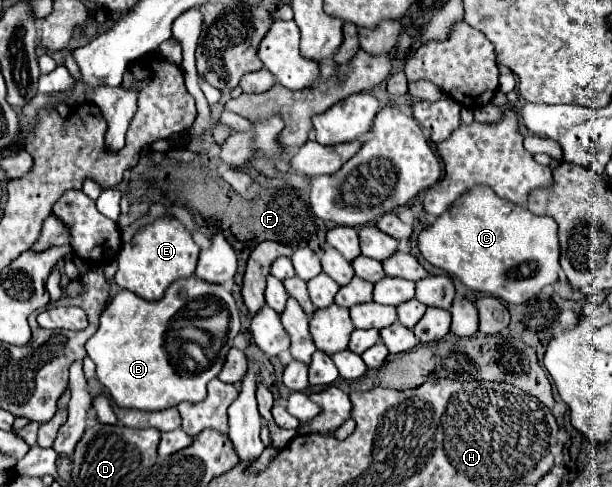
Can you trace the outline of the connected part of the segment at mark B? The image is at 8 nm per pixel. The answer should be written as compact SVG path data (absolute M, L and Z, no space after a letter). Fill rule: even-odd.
M215 234L211 238L211 246L199 254L199 264L195 270L195 276L199 278L191 276L175 280L167 288L165 296L155 302L143 300L129 290L121 290L115 298L111 298L107 310L101 314L99 330L87 342L87 354L97 364L97 378L111 392L117 406L135 410L165 410L183 400L201 402L207 396L207 382L219 374L227 356L227 348L233 346L233 342L207 342L207 348L197 348L199 356L193 358L191 354L185 354L185 348L191 340L181 338L181 320L191 320L191 310L197 310L195 314L199 314L199 310L207 308L229 308L231 322L237 322L239 314L235 300L227 300L231 292L227 292L223 286L215 286L233 278L235 272L237 256L233 246L223 234Z

